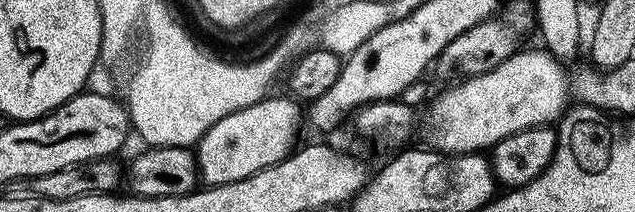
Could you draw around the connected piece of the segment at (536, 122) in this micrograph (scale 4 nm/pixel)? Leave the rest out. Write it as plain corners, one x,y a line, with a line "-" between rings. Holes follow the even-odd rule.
519,50
500,62
500,66
496,66
491,72
467,76
461,82
447,87
450,89
440,93
438,101
430,108
430,136
434,139
433,147
447,154
481,153
492,149
509,135
528,128
553,125
571,103
570,80
562,68
565,67
560,61
545,50
-
506,115
514,116
514,124
492,133
491,136
482,136
485,132
492,131
501,122
502,116
-
457,136
470,137
467,140
457,140

